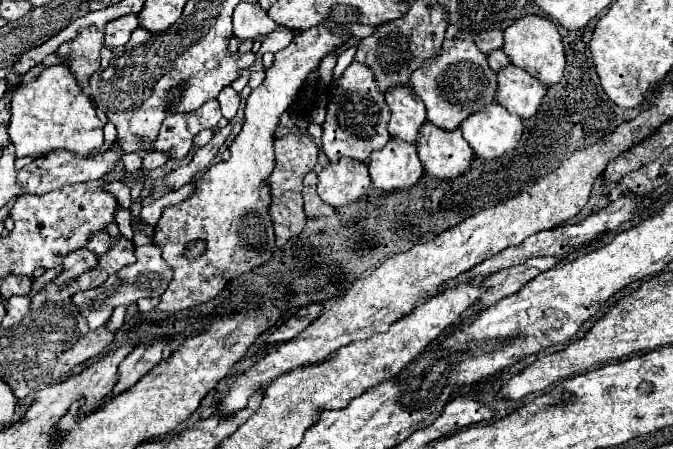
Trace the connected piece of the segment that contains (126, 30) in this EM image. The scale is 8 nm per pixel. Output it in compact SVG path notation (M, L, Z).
M124 15L124 17L114 19L112 23L106 25L106 31L104 31L106 41L104 41L104 45L106 47L122 47L122 45L126 45L136 27L138 27L138 17L136 15Z

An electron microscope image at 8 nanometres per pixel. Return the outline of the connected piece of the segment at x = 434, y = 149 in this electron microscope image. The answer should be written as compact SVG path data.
M426 121L418 135L418 157L428 175L438 181L460 177L472 165L472 149L464 141L462 131L440 131Z

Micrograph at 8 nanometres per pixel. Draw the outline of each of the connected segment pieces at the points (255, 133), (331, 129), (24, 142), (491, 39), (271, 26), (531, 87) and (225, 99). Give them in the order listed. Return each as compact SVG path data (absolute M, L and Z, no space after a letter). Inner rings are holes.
M336 7L336 19L320 27L312 27L294 37L292 43L274 55L274 63L266 69L266 79L254 89L244 105L242 131L230 143L230 159L226 163L214 163L198 181L196 193L176 207L166 207L160 221L154 227L154 243L162 251L162 259L170 265L174 279L160 297L158 309L176 313L194 305L202 305L218 297L232 279L264 265L274 253L274 227L270 217L270 183L268 175L276 167L274 139L280 125L280 117L296 101L296 95L312 69L330 51L338 49L348 35L334 37L328 27L334 23L356 23L356 15L350 7ZM204 241L204 255L190 259L184 255L190 243Z
M352 63L344 75L328 89L328 113L322 125L322 151L332 163L338 163L342 157L350 157L366 163L370 153L382 149L388 141L388 119L390 111L384 101L384 95L378 91L372 71L362 63Z
M64 65L48 67L36 81L22 85L12 97L10 115L8 133L16 147L16 157L40 159L58 149L66 149L76 157L90 157L102 149L104 123L96 117L88 95Z
M492 29L492 31L484 31L480 35L474 35L474 43L480 47L482 53L492 53L496 49L502 49L504 45L504 37L500 29Z
M240 3L236 9L234 9L234 29L232 33L236 37L242 37L242 39L252 39L256 35L262 35L262 33L272 33L276 31L278 25L260 9L260 5L250 5L250 3Z
M510 65L504 71L498 71L496 101L520 119L530 119L536 115L544 95L546 87L520 67Z
M228 85L228 87L224 87L224 89L220 91L218 101L220 101L222 115L224 115L226 119L232 119L232 117L236 115L236 111L238 111L238 105L240 105L241 99L238 97L238 93Z

